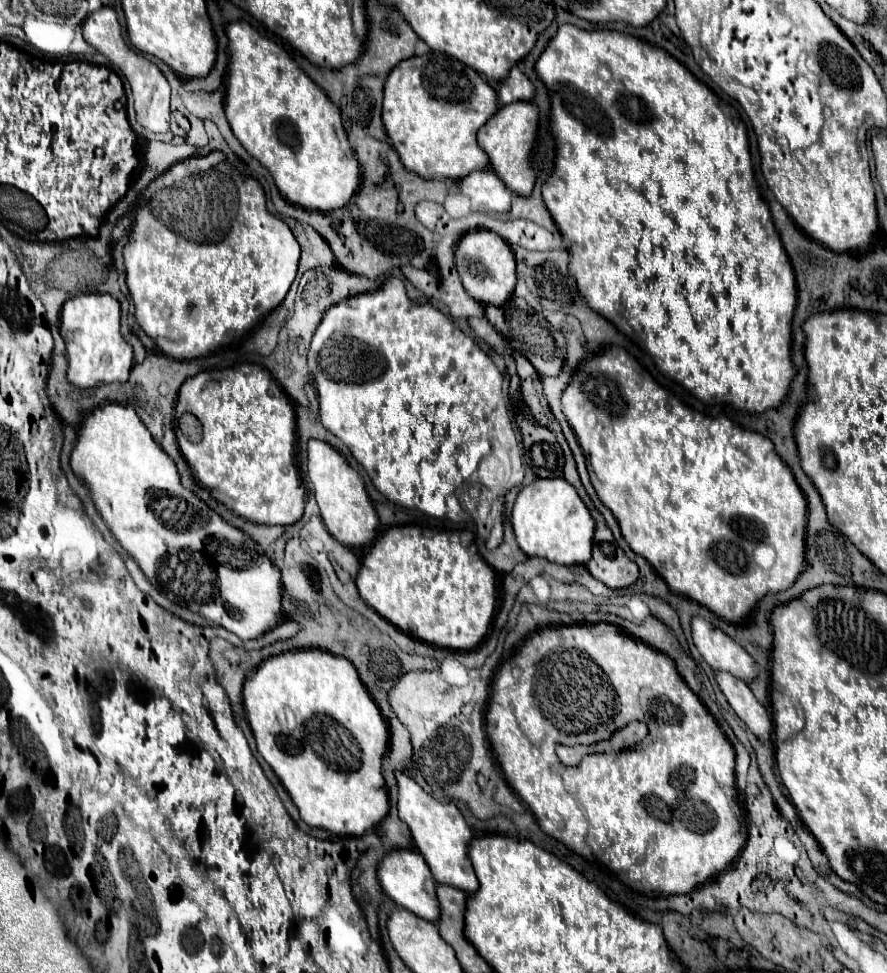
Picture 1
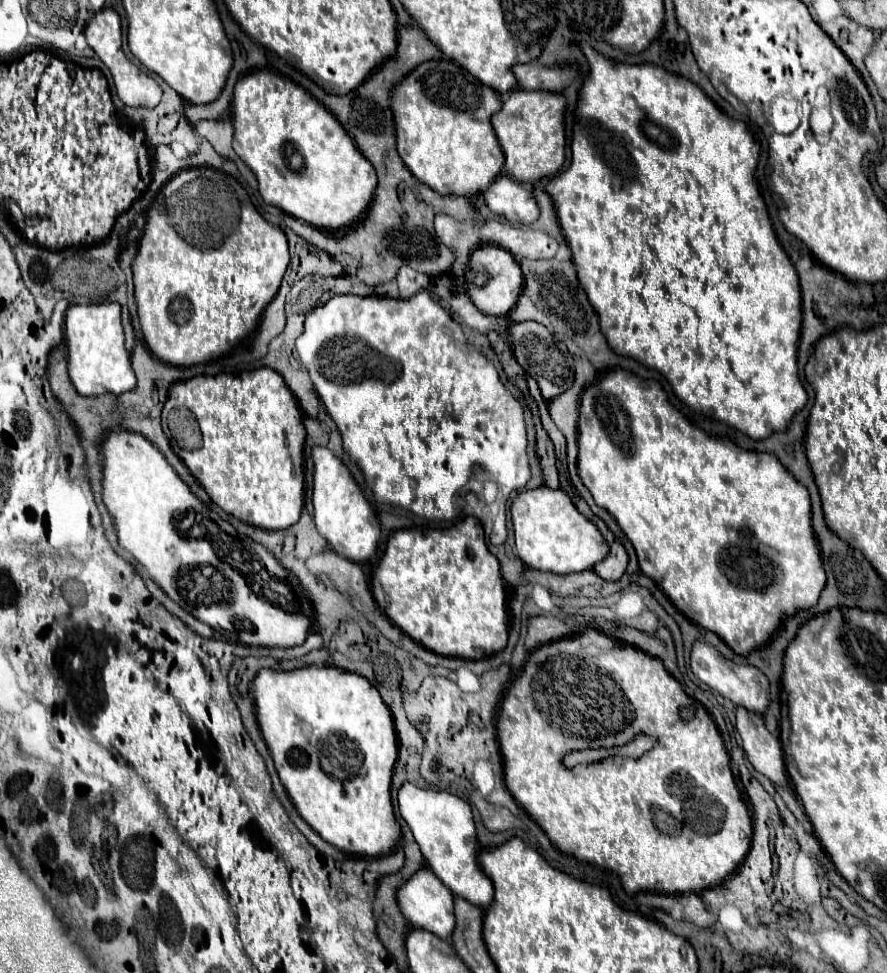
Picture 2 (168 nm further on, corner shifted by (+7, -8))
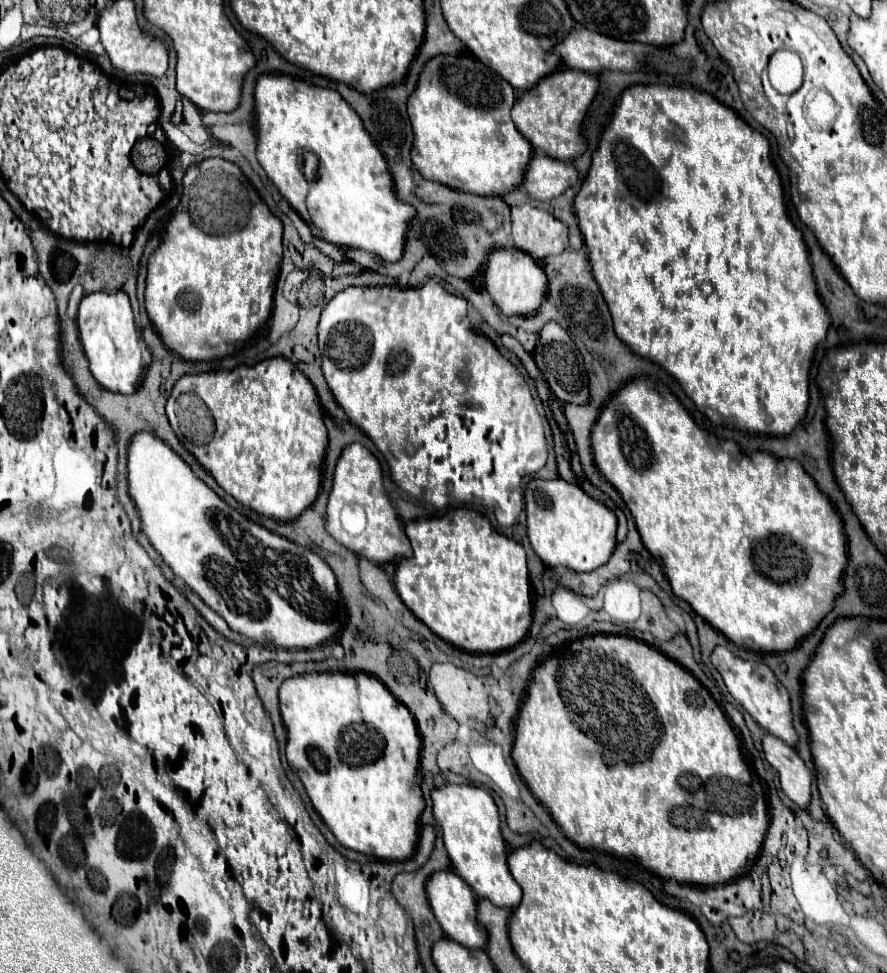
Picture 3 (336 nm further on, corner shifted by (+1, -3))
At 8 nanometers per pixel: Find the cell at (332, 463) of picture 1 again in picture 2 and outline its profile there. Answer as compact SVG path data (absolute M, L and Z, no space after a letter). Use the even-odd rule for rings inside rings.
M315 446L311 456L313 456L313 464L315 464L313 508L315 508L315 526L317 526L319 534L331 544L331 548L337 554L341 554L353 562L365 562L365 560L373 558L377 552L379 536L381 536L377 514L365 500L361 488L353 480L347 466L329 448Z

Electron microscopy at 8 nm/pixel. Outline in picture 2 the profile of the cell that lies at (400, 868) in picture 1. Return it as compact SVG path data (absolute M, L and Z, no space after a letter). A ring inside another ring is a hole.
M427 866L417 870L409 878L409 882L403 882L397 892L399 892L397 904L399 904L405 920L413 928L423 928L427 932L437 934L439 938L447 938L447 934L451 934L451 930L455 928L455 916L451 914L451 896L453 894L443 886L443 882Z

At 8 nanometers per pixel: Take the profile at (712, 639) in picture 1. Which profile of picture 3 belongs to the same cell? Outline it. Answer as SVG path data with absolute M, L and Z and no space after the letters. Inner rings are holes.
M715 647L713 655L711 655L711 661L719 669L719 673L723 675L723 681L725 681L729 693L733 695L733 699L737 703L741 703L759 725L767 733L771 733L773 737L777 737L783 743L787 743L789 747L797 747L799 735L797 735L797 731L793 727L791 699L789 699L787 689L775 679L773 671L767 665L763 665L763 663L753 663L753 661L739 659L727 647Z

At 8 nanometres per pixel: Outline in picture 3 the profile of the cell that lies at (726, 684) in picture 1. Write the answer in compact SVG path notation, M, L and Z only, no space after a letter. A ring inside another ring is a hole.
M769 735L763 737L763 751L767 761L777 769L781 789L787 793L787 797L801 809L807 809L811 801L811 773L797 751L789 745L781 745L781 741Z

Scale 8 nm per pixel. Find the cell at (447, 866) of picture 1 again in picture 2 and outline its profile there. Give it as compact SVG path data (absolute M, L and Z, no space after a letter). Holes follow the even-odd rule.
M407 782L399 788L399 812L411 828L425 864L437 874L437 878L455 896L461 896L479 908L487 908L493 900L493 884L477 864L477 836L471 806L445 790L423 790Z

